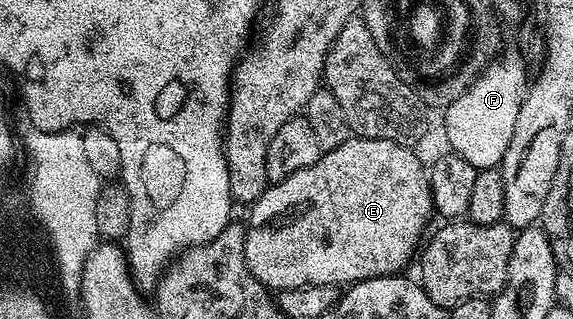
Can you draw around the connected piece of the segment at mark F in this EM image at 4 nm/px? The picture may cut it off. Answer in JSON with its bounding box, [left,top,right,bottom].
[442,55,529,170]

